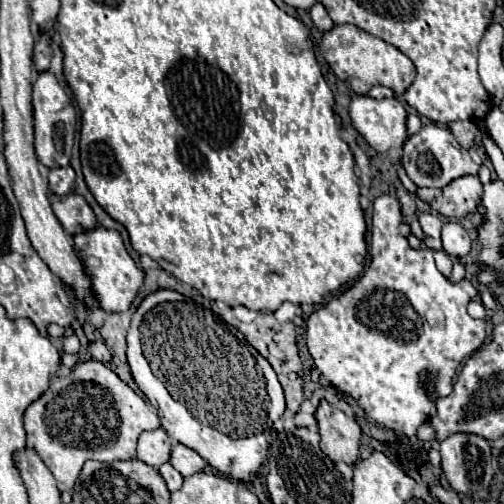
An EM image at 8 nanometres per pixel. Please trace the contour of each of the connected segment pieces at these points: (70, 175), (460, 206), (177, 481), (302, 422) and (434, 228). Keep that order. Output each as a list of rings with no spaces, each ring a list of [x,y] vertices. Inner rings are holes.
[[[71,165],[67,167],[57,167],[57,169],[51,169],[49,173],[49,189],[57,195],[65,195],[73,189],[73,181],[75,181],[75,171]]]
[[[465,175],[455,181],[451,181],[443,189],[427,189],[419,187],[417,197],[421,201],[427,201],[431,209],[439,211],[445,217],[465,217],[467,213],[473,213],[481,201],[481,181],[477,175]]]
[[[163,463],[163,465],[159,467],[159,473],[163,475],[163,479],[165,479],[165,483],[167,483],[167,487],[169,487],[171,491],[181,489],[181,485],[183,485],[183,477],[181,477],[179,471],[173,469],[171,463]]]
[[[299,411],[299,413],[295,415],[295,425],[297,425],[297,427],[317,429],[317,419],[315,419],[313,413],[303,413],[303,411]]]
[[[421,213],[421,215],[419,215],[419,223],[421,223],[425,235],[429,235],[429,237],[433,237],[433,239],[439,239],[439,237],[441,237],[443,219],[439,219],[437,215],[433,215],[433,213]]]

